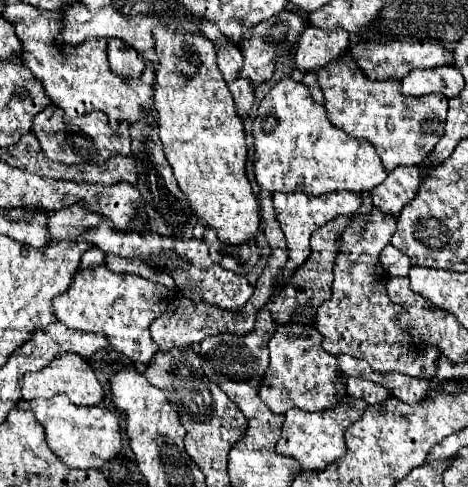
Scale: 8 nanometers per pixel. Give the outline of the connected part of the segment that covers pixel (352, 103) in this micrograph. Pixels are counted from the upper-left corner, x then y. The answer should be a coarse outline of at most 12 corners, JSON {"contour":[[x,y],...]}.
{"contour":[[351,62],[319,70],[327,116],[387,170],[439,142],[447,96],[403,96]]}

